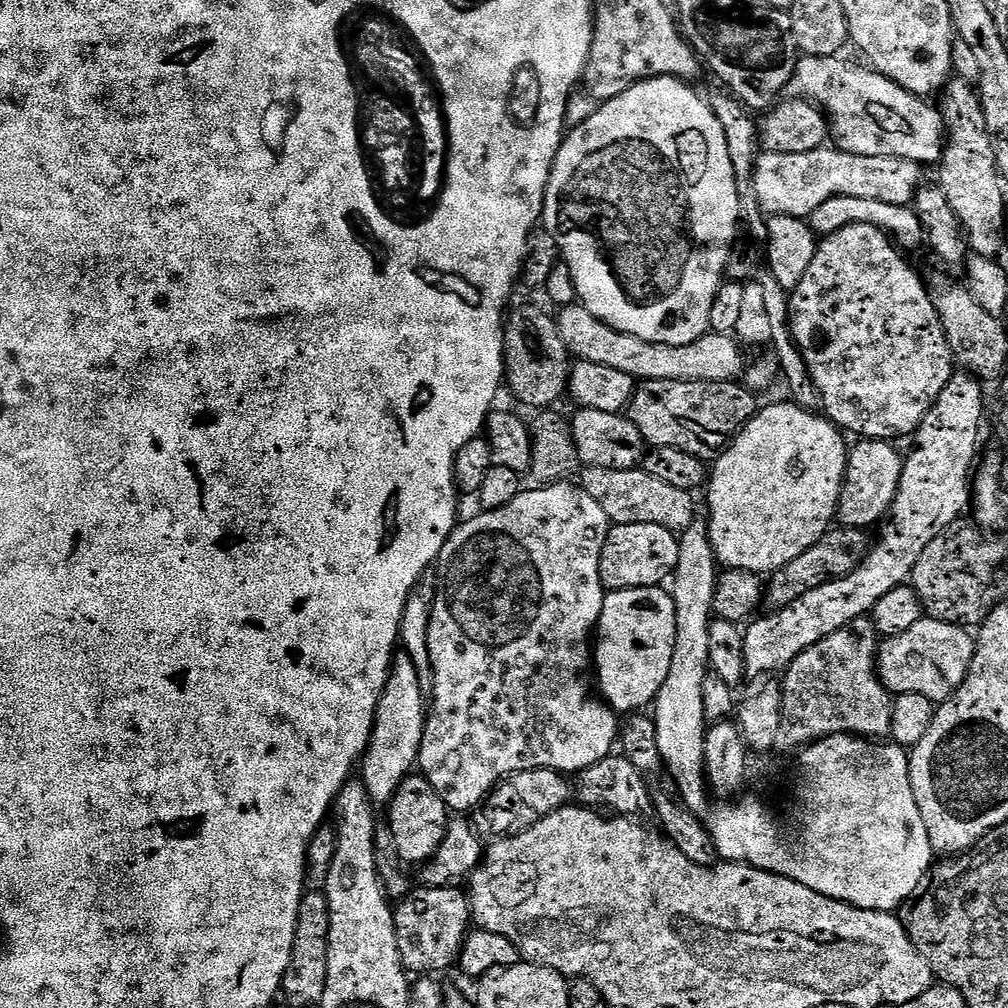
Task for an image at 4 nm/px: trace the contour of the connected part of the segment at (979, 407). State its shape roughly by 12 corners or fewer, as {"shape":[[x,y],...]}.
{"shape":[[954,374],[861,564],[747,625],[749,677],[868,616],[963,517],[983,387]]}

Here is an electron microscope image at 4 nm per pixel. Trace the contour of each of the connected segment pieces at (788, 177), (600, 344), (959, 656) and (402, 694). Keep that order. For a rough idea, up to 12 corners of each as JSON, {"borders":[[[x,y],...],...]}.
{"borders":[[[834,146],[755,160],[766,215],[834,197],[911,205],[921,165]],[[561,307],[576,360],[641,380],[736,380],[741,341],[705,334],[662,346]],[[925,618],[876,654],[893,694],[947,700],[968,677],[973,633]],[[407,652],[392,658],[358,768],[373,805],[413,775],[426,690]]]}

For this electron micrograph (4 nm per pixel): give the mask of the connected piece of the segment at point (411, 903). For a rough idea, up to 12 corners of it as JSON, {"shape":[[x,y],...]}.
{"shape":[[417,887],[397,903],[400,964],[457,963],[471,927],[460,888]]}

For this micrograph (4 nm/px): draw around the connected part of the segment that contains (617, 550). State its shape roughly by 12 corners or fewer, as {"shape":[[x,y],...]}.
{"shape":[[612,524],[605,589],[655,588],[678,566],[677,533]]}

